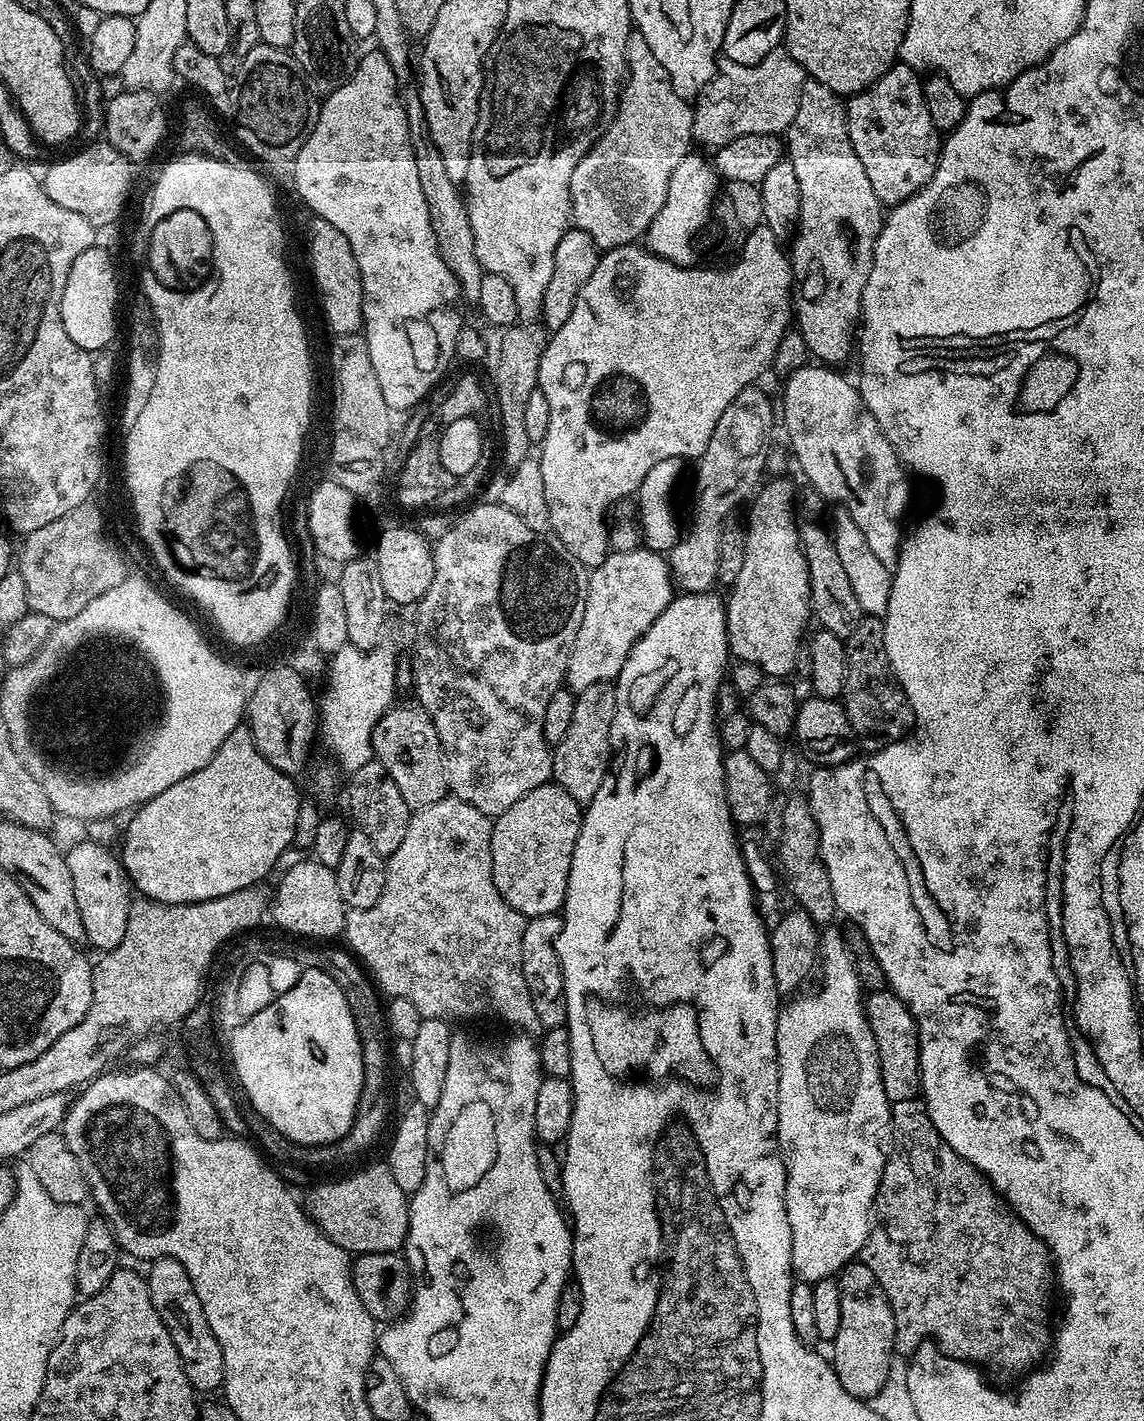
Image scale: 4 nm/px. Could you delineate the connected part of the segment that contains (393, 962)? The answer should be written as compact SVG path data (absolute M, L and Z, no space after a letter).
M454 795L442 797L434 806L415 809L409 815L406 826L406 838L386 860L386 886L382 890L382 898L374 902L374 906L363 910L352 910L345 918L343 939L348 939L347 947L357 961L370 973L371 979L378 985L385 997L406 998L406 1002L414 1002L418 1006L421 1017L426 1020L501 1020L509 1024L512 1030L524 1034L536 1034L541 1031L538 1014L534 1014L534 1002L530 1002L530 990L526 990L526 978L522 978L522 934L526 930L528 920L518 910L514 910L498 894L498 886L494 886L494 862L492 861L492 820L482 814L482 810L474 810L470 802L462 802Z

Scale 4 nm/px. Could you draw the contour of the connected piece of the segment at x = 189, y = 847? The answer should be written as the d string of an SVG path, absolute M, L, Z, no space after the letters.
M247 726L236 728L230 734L230 738L226 738L226 742L222 742L222 746L218 746L214 758L210 758L210 762L206 762L206 766L202 766L202 770L182 778L182 782L174 782L174 786L170 786L170 790L162 790L162 794L150 798L145 804L141 804L139 808L131 813L130 819L132 821L129 822L128 829L125 832L123 829L122 832L122 840L124 836L122 863L125 872L128 873L128 879L133 889L141 897L157 900L163 904L197 904L214 898L222 898L226 894L234 894L243 888L259 885L261 883L260 879L279 862L280 855L288 847L290 849L293 847L296 839L296 823L300 817L302 807L300 792L296 789L296 783L297 781L293 777L274 770L274 766L270 766L270 762L266 762L266 758L258 750L252 732Z

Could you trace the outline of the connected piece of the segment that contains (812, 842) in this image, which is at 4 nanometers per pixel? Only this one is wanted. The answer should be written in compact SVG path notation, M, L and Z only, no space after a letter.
M789 795L785 802L783 811L783 827L782 836L778 841L780 847L780 864L782 876L788 879L788 888L792 891L792 896L797 900L799 911L806 913L811 920L818 926L828 926L833 923L832 919L837 919L838 913L836 903L834 902L834 890L830 890L830 874L826 874L826 866L820 857L820 835L818 834L818 826L814 814L808 805L807 795L800 796Z

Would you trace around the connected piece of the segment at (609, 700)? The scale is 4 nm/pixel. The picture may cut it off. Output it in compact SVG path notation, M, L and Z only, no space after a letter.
M611 683L595 684L582 690L576 696L574 718L570 718L570 727L566 729L566 738L554 745L552 753L552 780L574 802L586 806L598 794L602 778L608 773L612 758L612 739L610 730L614 722L616 709L616 689Z

